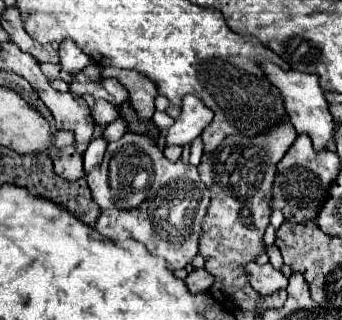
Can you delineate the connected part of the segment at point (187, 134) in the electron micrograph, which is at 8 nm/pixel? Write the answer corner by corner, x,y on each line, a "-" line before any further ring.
185,96
181,114
167,132
167,144
179,146
191,144
211,120
213,120
211,108
207,108
197,96

